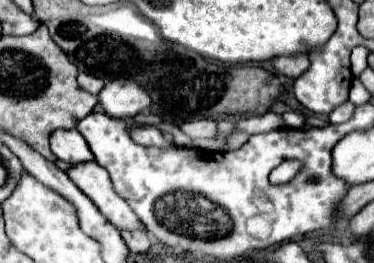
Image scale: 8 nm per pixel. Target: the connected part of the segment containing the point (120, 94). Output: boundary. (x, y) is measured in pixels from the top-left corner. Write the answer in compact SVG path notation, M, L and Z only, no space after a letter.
M111 79L97 95L103 111L115 119L133 119L151 107L149 93L129 79Z

